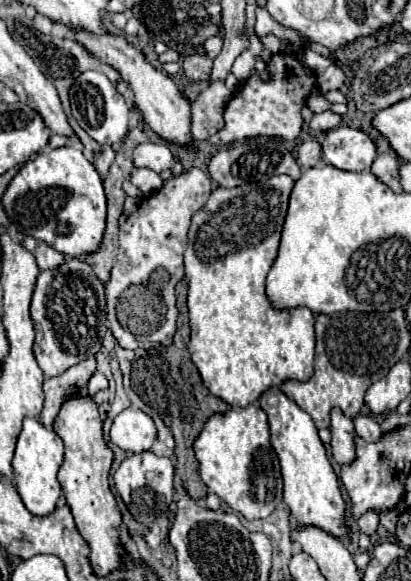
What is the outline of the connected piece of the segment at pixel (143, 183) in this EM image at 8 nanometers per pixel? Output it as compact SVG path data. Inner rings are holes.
M138 168L138 170L134 170L134 174L132 174L130 180L132 180L132 184L140 190L142 196L154 194L154 192L160 190L160 186L164 184L164 180L160 178L160 174L154 172L154 170L148 170L148 168Z

